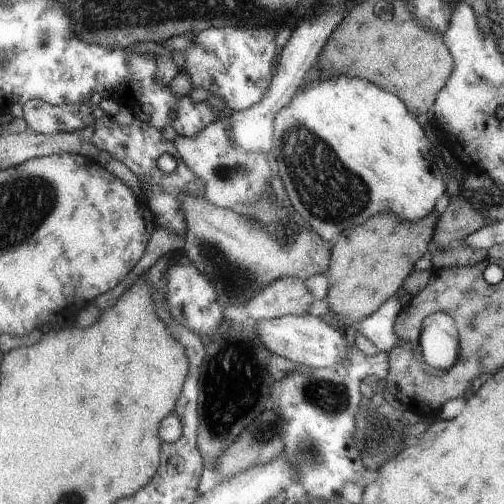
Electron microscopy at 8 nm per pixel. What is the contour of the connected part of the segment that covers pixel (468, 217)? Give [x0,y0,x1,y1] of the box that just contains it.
[430,193,485,251]

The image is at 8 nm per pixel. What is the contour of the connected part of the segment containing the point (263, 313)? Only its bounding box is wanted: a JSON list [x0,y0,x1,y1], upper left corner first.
[244,277,315,321]

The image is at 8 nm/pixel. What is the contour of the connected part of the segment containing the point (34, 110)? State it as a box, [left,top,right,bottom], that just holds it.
[21,99,95,133]

